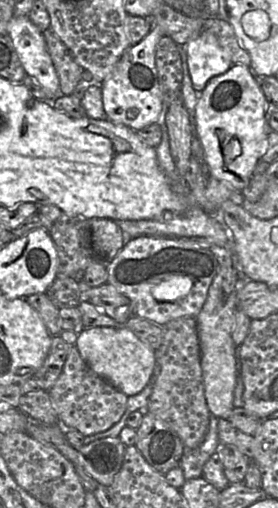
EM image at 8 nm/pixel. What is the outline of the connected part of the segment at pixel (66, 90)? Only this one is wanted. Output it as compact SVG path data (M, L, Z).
M50 27L43 32L43 36L59 77L60 92L63 96L71 95L81 80L81 73L85 69L75 61L70 50Z

